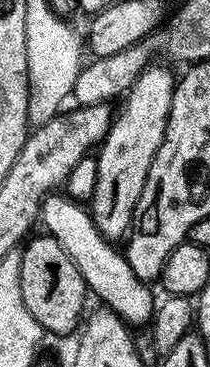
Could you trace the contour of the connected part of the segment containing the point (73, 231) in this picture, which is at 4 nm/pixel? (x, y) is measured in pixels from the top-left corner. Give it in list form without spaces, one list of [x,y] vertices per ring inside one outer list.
[[[50,195],[41,205],[39,221],[45,224],[44,232],[56,239],[63,251],[67,251],[67,259],[79,267],[79,275],[83,275],[86,290],[92,296],[94,293],[104,308],[116,313],[130,327],[145,327],[152,322],[155,300],[149,294],[150,286],[140,281],[135,271],[131,271],[125,262],[124,252],[105,240],[104,235],[95,227],[92,212],[84,204],[68,195]]]

